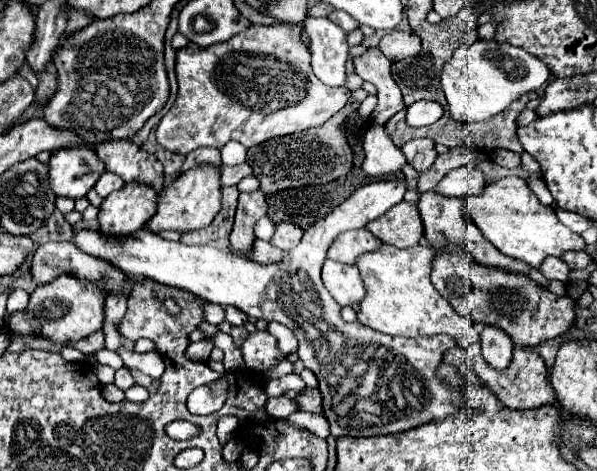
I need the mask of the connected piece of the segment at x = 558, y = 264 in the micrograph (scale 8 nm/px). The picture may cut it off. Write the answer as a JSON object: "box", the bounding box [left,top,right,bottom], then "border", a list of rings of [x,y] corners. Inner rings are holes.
{"box":[539,257,571,281],"border":[[[547,257],[543,263],[541,263],[541,267],[539,267],[539,271],[543,273],[543,277],[547,277],[547,279],[557,279],[557,281],[569,281],[569,273],[571,273],[571,269],[569,269],[569,265],[563,261],[563,259],[559,259],[559,257]]]}

